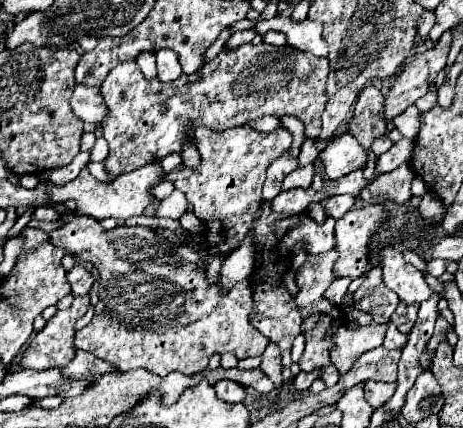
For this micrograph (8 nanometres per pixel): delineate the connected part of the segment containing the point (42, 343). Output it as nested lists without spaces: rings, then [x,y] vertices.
[[[86,293],[74,297],[68,309],[56,311],[46,327],[30,341],[28,349],[18,361],[18,367],[38,371],[50,367],[66,367],[74,359],[74,323],[88,311],[88,307],[90,295]]]

